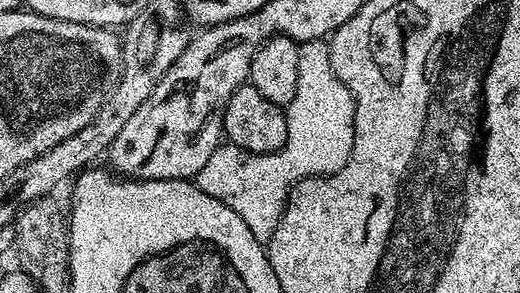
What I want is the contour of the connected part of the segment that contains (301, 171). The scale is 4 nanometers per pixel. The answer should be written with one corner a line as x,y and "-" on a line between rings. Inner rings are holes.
325,41
304,42
298,47
300,56
300,76
296,84
296,96
285,107
288,136
284,148
271,154
257,154
242,150
238,146
219,144
216,152
208,156
204,168
194,175
192,181
200,188
200,192
208,192
208,196
216,196
220,204
228,204
244,224
248,224
252,236
263,244
269,243
276,232
276,224
280,224
282,214
286,211
286,201
291,188
305,178
320,178
340,172
344,164
348,164
352,144
354,143
354,97
352,92
332,72
330,47

